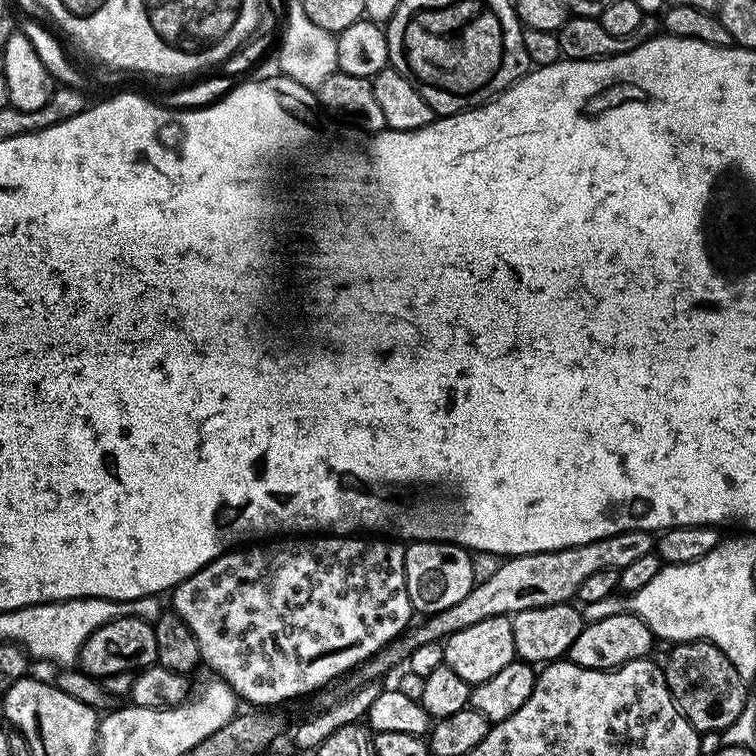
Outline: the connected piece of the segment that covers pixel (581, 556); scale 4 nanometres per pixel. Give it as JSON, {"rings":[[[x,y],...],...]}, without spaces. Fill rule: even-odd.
{"rings":[[[626,530],[606,538],[598,538],[594,542],[559,548],[553,552],[528,552],[525,556],[505,559],[501,568],[486,582],[473,583],[470,594],[466,594],[466,598],[462,598],[458,606],[446,606],[446,610],[435,612],[433,616],[423,617],[420,623],[424,624],[417,623],[411,630],[405,631],[403,635],[393,640],[387,648],[377,652],[371,659],[365,660],[358,669],[358,675],[362,678],[360,680],[379,681],[381,679],[379,676],[386,675],[395,664],[403,665],[408,656],[414,650],[418,650],[418,646],[441,643],[447,640],[450,634],[458,634],[458,630],[466,630],[466,626],[474,626],[474,622],[482,622],[482,618],[511,617],[514,612],[530,610],[538,606],[567,604],[575,597],[578,586],[582,586],[582,582],[590,578],[590,574],[598,570],[629,568],[636,559],[653,551],[653,533]]]}

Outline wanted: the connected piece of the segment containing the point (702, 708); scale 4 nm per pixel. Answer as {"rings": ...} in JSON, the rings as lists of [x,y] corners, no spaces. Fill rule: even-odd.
{"rings":[[[686,640],[671,645],[672,653],[668,661],[663,661],[662,667],[666,686],[686,722],[694,726],[694,730],[701,734],[716,732],[722,734],[749,707],[748,688],[749,681],[734,670],[734,662],[718,650],[709,640]]]}

